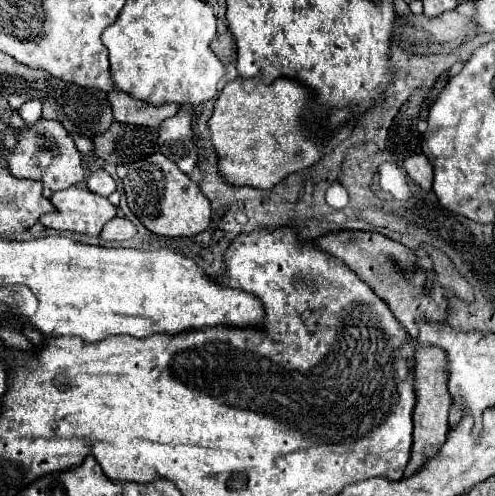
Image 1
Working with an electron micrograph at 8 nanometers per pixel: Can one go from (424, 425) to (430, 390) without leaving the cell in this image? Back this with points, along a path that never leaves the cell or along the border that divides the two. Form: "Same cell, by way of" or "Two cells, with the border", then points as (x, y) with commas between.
Same cell, by way of (427, 408)

